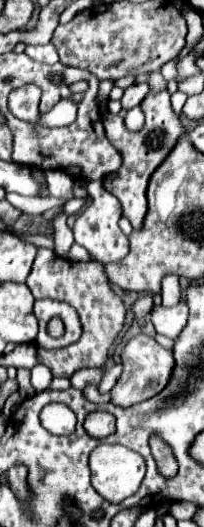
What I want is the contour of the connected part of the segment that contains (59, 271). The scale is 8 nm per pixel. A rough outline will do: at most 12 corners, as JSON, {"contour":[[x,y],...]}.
{"contour":[[39,249],[27,279],[35,299],[73,305],[77,343],[39,349],[53,377],[101,367],[123,329],[123,301],[99,261]]}

